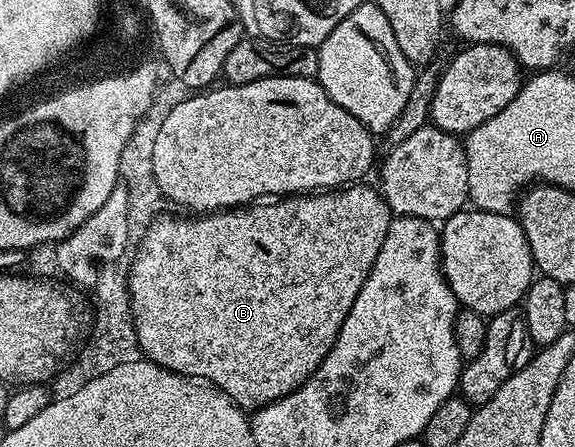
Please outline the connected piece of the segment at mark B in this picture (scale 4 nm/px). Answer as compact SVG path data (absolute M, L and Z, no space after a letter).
M351 184L335 189L333 192L311 192L309 194L300 194L297 196L286 196L281 200L266 200L261 204L247 204L239 206L237 209L220 210L217 212L199 213L197 216L184 216L188 218L173 218L166 212L159 213L150 226L144 230L137 245L142 249L142 254L138 254L138 266L134 266L134 314L138 314L138 334L142 337L142 346L146 346L148 356L158 366L163 366L165 370L171 370L177 374L186 374L189 378L203 378L205 382L211 382L214 386L219 386L225 394L230 397L237 406L241 406L247 412L259 410L262 406L267 406L270 402L279 402L284 396L288 396L297 386L302 386L310 375L316 372L316 368L328 356L340 328L344 324L344 316L352 312L352 303L356 296L360 296L360 288L364 288L364 280L376 260L376 255L380 252L380 244L384 244L384 236L388 236L388 224L392 217L392 211L386 199L382 197L377 189L366 184Z

